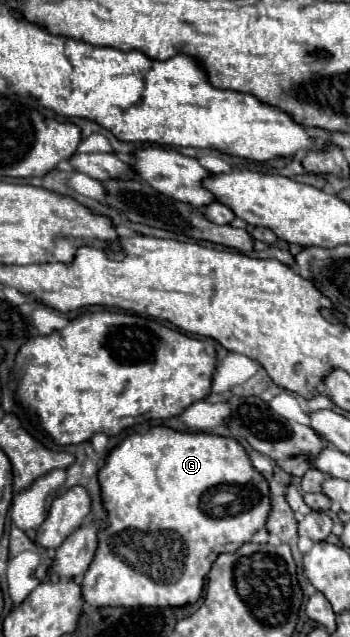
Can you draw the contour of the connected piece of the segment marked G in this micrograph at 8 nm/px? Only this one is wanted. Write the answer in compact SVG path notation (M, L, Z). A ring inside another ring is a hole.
M153 426L145 434L129 434L109 452L107 464L97 472L97 478L109 526L99 530L95 558L81 582L83 600L93 608L195 604L215 558L249 542L265 526L271 506L269 484L251 466L243 446L233 438L205 432L175 432L167 426Z

